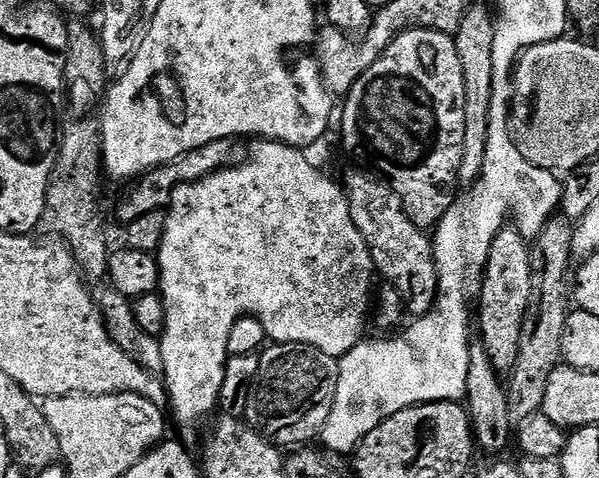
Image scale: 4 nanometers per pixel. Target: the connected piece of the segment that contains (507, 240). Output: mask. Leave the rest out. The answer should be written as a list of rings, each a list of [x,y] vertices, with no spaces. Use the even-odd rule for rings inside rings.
[[[503,227],[499,233],[495,235],[494,241],[490,245],[490,254],[486,260],[484,276],[481,278],[481,280],[483,279],[482,294],[478,297],[478,305],[476,301],[476,329],[477,332],[478,329],[482,332],[480,346],[499,375],[509,374],[510,370],[514,368],[516,359],[520,355],[522,331],[527,328],[528,325],[526,312],[528,312],[529,309],[531,312],[532,298],[536,293],[536,273],[535,270],[534,273],[530,270],[530,255],[526,251],[526,247],[528,247],[527,240],[517,231],[511,231],[509,228]]]

